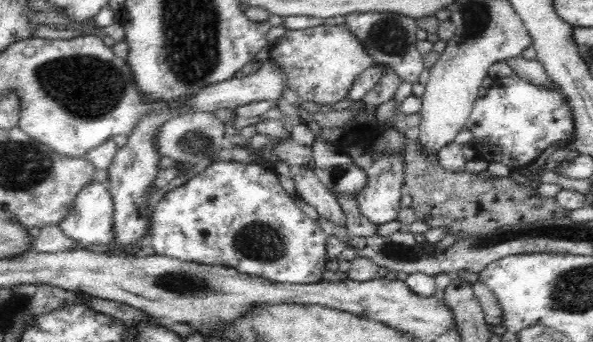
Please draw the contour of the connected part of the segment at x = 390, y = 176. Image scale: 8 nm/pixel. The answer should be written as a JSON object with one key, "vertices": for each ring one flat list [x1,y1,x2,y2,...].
{"vertices":[[375,150,375,160,352,160,366,174,364,187,356,194,359,210,373,224,385,224,397,218,402,207,401,194,405,189,405,155,397,151,381,153]]}

